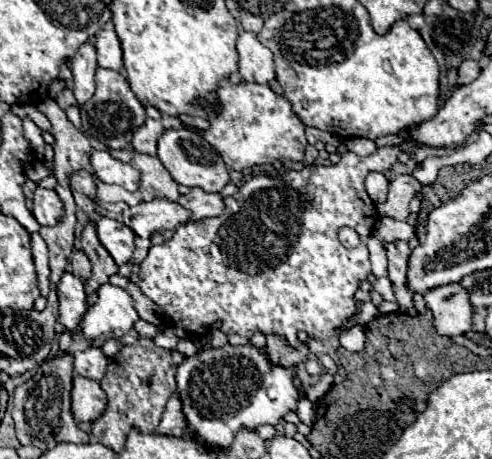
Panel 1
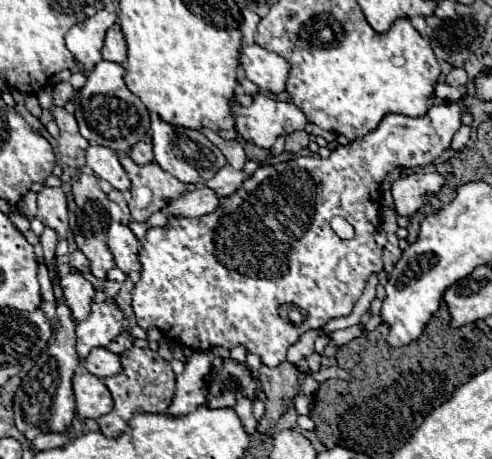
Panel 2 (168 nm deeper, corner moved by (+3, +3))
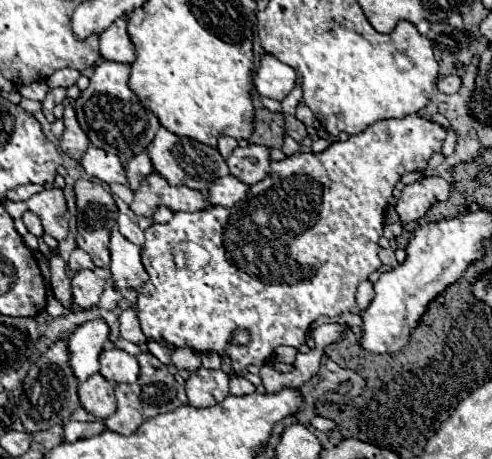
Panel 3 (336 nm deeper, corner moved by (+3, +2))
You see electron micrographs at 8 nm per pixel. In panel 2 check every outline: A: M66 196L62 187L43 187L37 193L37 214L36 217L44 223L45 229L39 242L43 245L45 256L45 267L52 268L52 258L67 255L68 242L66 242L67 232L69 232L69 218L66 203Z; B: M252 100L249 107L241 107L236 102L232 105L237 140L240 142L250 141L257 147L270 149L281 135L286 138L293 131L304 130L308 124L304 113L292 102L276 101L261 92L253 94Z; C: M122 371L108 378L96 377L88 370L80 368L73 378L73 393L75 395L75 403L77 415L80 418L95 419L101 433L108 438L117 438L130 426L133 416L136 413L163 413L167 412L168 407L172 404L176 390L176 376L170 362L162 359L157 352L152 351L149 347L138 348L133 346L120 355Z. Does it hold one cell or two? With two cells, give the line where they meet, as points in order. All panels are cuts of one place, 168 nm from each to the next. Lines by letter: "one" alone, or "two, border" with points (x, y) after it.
A: two, border (45, 227), (49, 227), (58, 238), (55, 257)
B: one
C: two, border (103, 378), (103, 383), (111, 395), (113, 407), (97, 420)

